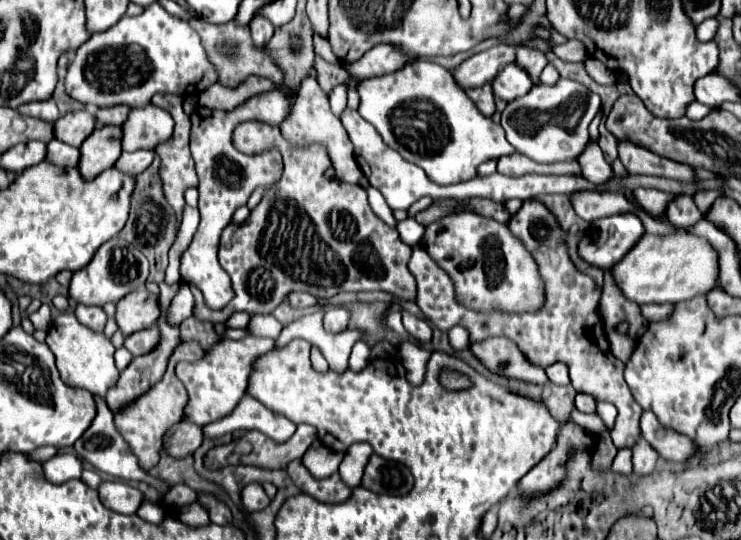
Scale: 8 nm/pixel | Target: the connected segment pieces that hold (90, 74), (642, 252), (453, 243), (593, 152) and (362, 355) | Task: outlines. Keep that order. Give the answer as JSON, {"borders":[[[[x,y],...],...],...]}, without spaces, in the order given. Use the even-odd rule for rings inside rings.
{"borders":[[[[152,3],[138,17],[122,17],[112,29],[94,33],[84,45],[76,49],[72,63],[68,65],[68,73],[64,79],[66,93],[72,99],[92,99],[82,101],[88,107],[114,107],[114,105],[132,105],[144,107],[150,103],[150,97],[156,93],[174,93],[174,95],[196,95],[214,85],[218,73],[214,65],[208,61],[208,55],[202,47],[198,33],[188,25],[188,21],[180,21],[166,13],[160,3]]],[[[676,231],[670,235],[644,235],[636,247],[632,247],[628,251],[628,255],[612,267],[612,275],[616,279],[616,283],[620,285],[620,289],[624,289],[624,295],[638,303],[678,303],[678,301],[686,301],[696,297],[698,293],[708,293],[716,281],[718,281],[718,251],[704,239],[704,237],[696,237],[692,233],[686,231]]],[[[454,213],[428,225],[420,241],[420,247],[454,279],[458,301],[468,305],[470,309],[480,311],[504,309],[522,313],[528,309],[538,309],[540,303],[544,301],[542,281],[536,263],[532,261],[532,255],[524,249],[524,245],[520,245],[520,241],[516,241],[516,237],[512,237],[512,233],[508,233],[506,225],[500,225],[498,221],[490,221],[476,213]]],[[[588,143],[586,151],[578,157],[578,163],[582,167],[582,175],[592,183],[604,183],[606,179],[610,179],[614,175],[612,167],[608,167],[608,163],[604,161],[602,151],[596,143]]],[[[358,341],[358,343],[354,345],[354,349],[352,349],[352,353],[350,353],[348,365],[350,365],[352,371],[360,371],[360,369],[364,369],[364,365],[368,363],[368,359],[370,359],[370,347],[368,347],[368,343]]]]}

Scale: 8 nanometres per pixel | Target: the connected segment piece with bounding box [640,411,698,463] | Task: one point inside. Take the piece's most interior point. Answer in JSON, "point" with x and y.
{"point":[673,446]}

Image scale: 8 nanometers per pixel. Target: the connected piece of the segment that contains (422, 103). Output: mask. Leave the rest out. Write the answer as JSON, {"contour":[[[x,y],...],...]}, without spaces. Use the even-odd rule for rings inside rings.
{"contour":[[[416,59],[412,61],[412,65],[400,69],[400,73],[362,79],[358,81],[356,89],[360,95],[358,113],[376,127],[386,145],[396,149],[406,161],[424,167],[428,179],[436,185],[470,181],[476,177],[476,167],[480,163],[516,153],[516,149],[506,141],[502,125],[494,123],[490,117],[484,117],[478,107],[468,99],[468,95],[458,87],[452,73],[438,63],[432,63],[428,59]]]}

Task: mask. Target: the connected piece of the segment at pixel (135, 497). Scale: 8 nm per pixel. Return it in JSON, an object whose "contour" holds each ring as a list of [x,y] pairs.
{"contour":[[[112,481],[102,483],[100,497],[104,507],[114,509],[116,513],[122,513],[122,515],[136,513],[144,501],[144,495],[140,489],[134,489],[126,483],[112,483]]]}

